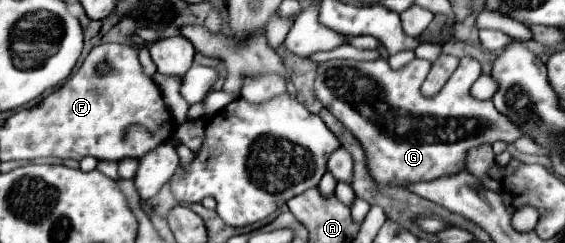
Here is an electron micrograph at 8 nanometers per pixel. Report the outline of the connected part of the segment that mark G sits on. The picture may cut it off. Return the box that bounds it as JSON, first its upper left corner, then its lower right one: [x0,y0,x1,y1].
[315,57,525,187]

